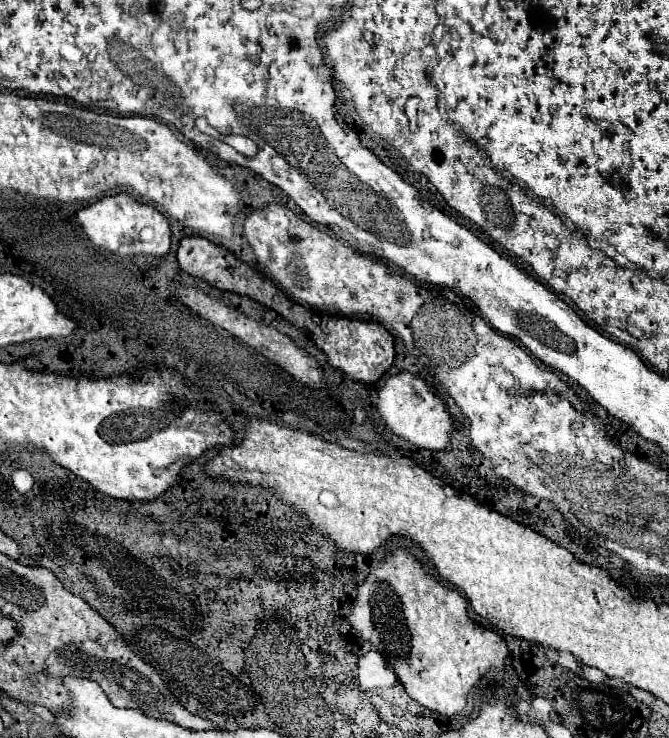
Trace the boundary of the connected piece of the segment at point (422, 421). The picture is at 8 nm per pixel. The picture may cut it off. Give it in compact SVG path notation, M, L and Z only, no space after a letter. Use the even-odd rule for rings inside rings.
M398 373L392 375L386 385L378 393L376 411L386 423L386 429L420 449L440 451L448 445L450 433L454 429L454 421L446 411L444 403L430 391L430 387L412 373Z

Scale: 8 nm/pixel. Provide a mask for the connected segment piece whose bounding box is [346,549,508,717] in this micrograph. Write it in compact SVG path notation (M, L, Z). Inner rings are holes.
M398 549L370 571L364 585L358 589L356 599L350 603L346 621L362 641L368 641L374 649L378 649L394 667L394 673L414 701L430 711L454 717L466 713L468 693L490 669L504 669L508 657L504 639L470 621L466 607L468 603L458 591L440 585L436 577L426 573L424 565L408 553L408 549Z

